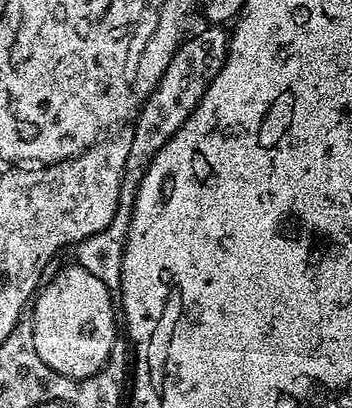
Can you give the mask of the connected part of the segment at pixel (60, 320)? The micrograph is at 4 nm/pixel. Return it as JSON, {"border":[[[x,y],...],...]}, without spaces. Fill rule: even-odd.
{"border":[[[71,262],[42,285],[34,297],[32,310],[33,346],[49,368],[77,380],[101,371],[111,354],[119,324],[113,316],[107,288],[94,275]]]}

